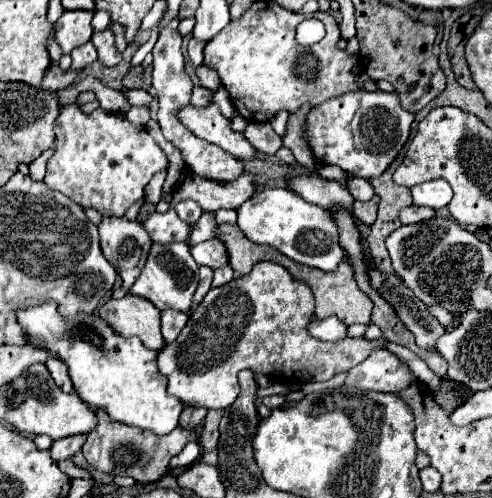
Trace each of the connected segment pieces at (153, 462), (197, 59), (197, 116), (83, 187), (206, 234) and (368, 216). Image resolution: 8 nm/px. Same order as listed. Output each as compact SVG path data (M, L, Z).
M96 412L98 414L98 428L88 434L82 454L86 462L100 472L108 472L114 476L132 476L136 482L154 482L160 476L166 474L168 462L172 456L176 456L184 444L194 436L194 432L182 432L182 428L174 428L174 432L166 436L154 436L152 432L142 432L138 428L130 428L126 424L118 424L106 416L106 412Z
M192 38L192 40L188 42L188 56L190 56L190 60L192 60L194 66L200 66L200 64L204 62L202 50L204 50L204 42L202 42L202 40Z
M210 104L210 108L184 108L178 118L190 128L198 138L220 146L224 152L232 154L238 160L254 160L256 148L246 140L242 132L234 132L230 128L230 120L222 116L220 108L216 104Z
M76 104L64 106L60 116L54 124L56 152L46 164L46 176L44 182L52 190L58 190L66 194L70 200L78 202L84 208L94 208L102 216L124 216L128 208L144 198L144 188L150 182L150 178L162 170L166 170L168 160L166 154L158 148L154 138L146 132L142 126L130 124L124 114L112 114L102 108L94 110L92 114L84 114Z
M202 212L202 216L198 218L198 222L192 226L188 246L196 246L196 244L200 244L200 242L218 238L216 228L218 228L218 224L216 224L214 214L212 214L212 212Z
M374 196L368 202L354 202L354 214L358 220L362 220L366 226L372 226L376 220L376 210L378 210L378 196Z

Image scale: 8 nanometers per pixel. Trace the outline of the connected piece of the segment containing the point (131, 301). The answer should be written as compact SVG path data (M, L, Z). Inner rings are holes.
M126 294L120 300L108 300L98 308L100 318L122 338L140 338L148 350L160 350L164 338L160 334L160 310L146 298Z

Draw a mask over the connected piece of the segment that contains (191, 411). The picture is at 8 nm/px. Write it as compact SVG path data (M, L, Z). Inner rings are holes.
M184 408L180 416L180 426L194 430L206 418L206 408Z

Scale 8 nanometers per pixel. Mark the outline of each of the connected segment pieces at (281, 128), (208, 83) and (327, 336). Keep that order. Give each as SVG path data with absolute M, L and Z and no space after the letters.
M282 111L276 114L276 116L274 116L274 118L270 121L273 130L281 137L286 132L288 117L288 112Z
M202 64L200 68L196 68L196 74L198 74L198 78L200 78L202 86L206 86L210 92L214 92L214 90L220 86L220 78L218 78L216 70L212 70L210 66Z
M336 316L314 318L308 326L308 332L318 340L342 340L346 336L346 324L342 324Z

